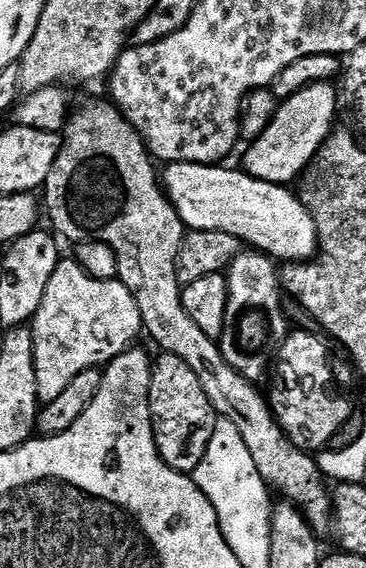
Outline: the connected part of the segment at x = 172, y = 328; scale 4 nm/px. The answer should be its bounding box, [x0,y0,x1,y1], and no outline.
[44,101,334,536]

